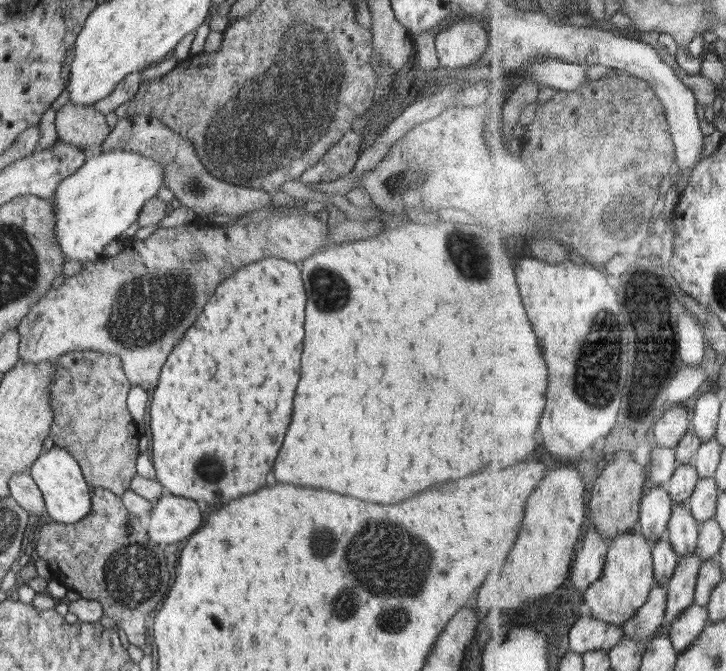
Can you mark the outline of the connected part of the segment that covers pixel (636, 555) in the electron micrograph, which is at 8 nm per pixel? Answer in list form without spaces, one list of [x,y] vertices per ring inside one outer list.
[[[640,530],[624,533],[612,540],[604,576],[594,582],[584,594],[591,607],[592,616],[611,624],[624,626],[651,600],[653,590],[659,585],[655,570],[656,541]]]

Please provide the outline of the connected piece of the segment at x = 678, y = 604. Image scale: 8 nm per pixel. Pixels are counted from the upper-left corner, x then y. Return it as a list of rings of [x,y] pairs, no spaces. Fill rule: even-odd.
[[[698,552],[684,555],[681,560],[678,572],[668,584],[670,593],[670,606],[668,606],[667,627],[675,622],[686,609],[694,606],[697,596],[698,582],[705,560]]]

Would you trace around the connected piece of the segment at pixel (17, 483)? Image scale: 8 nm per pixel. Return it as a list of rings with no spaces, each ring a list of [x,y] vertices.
[[[28,471],[14,474],[8,480],[10,495],[29,514],[40,515],[46,510],[44,496]]]

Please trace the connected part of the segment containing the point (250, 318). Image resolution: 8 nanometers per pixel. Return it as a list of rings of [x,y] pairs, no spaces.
[[[265,257],[240,267],[216,288],[202,314],[168,356],[150,402],[151,458],[156,479],[166,492],[210,503],[210,482],[198,482],[198,464],[216,452],[222,432],[234,432],[234,438],[238,436],[240,444],[246,446],[246,460],[242,466],[244,470],[240,468],[240,476],[246,476],[250,484],[246,482],[246,486],[240,486],[236,496],[266,486],[264,478],[274,466],[274,458],[280,452],[284,432],[292,418],[292,398],[300,378],[306,304],[302,282],[298,266],[283,258]]]

